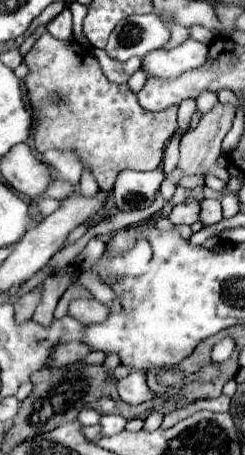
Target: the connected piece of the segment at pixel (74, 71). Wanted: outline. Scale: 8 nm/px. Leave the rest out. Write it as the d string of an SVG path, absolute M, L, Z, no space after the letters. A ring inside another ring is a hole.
M45 33L37 39L33 49L23 59L29 65L29 75L25 77L27 97L35 115L35 147L39 153L47 149L75 149L83 161L83 165L91 167L99 187L103 191L111 191L115 185L115 175L123 169L135 171L151 171L157 169L163 161L165 143L173 137L177 129L177 107L169 107L167 111L151 113L145 111L135 93L127 85L113 85L101 71L99 61L87 47L79 45L75 39L57 41L53 35Z

